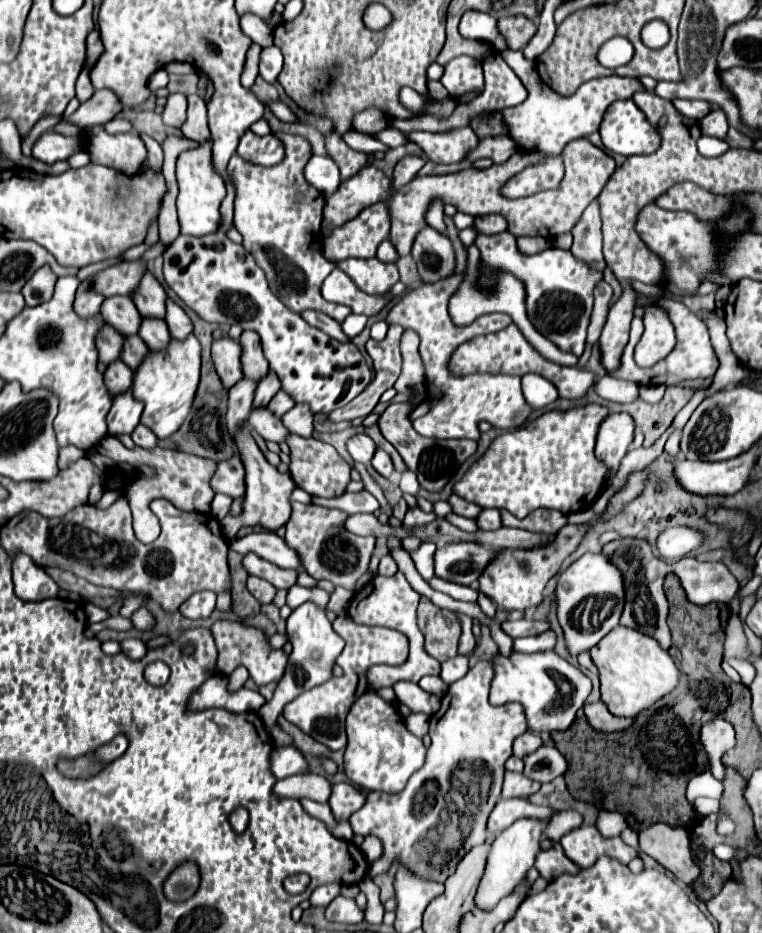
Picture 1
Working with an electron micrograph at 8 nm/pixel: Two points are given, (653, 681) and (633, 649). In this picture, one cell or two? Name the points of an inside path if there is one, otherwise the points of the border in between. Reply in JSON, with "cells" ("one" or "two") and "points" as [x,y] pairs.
{"cells":"one","points":[[641,664]]}

